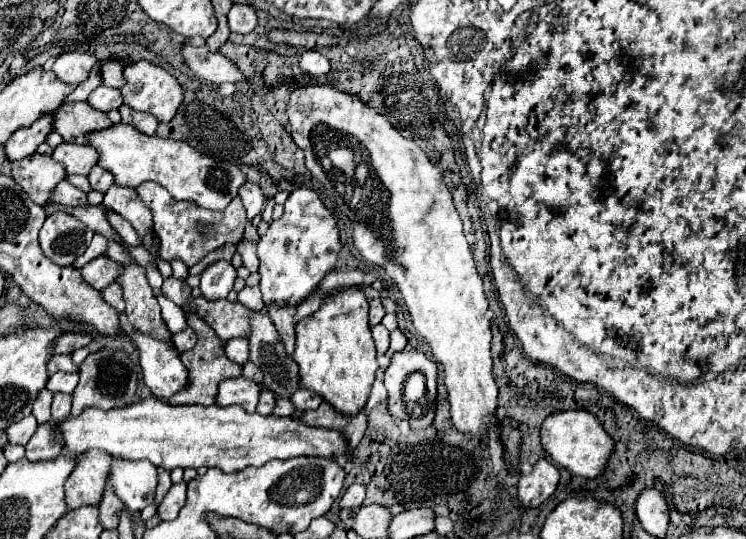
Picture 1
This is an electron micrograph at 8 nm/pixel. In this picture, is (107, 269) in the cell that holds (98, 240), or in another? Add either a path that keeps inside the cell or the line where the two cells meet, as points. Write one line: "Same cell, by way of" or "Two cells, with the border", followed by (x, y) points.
Two cells, with the border (80, 270), (87, 262), (106, 255)

